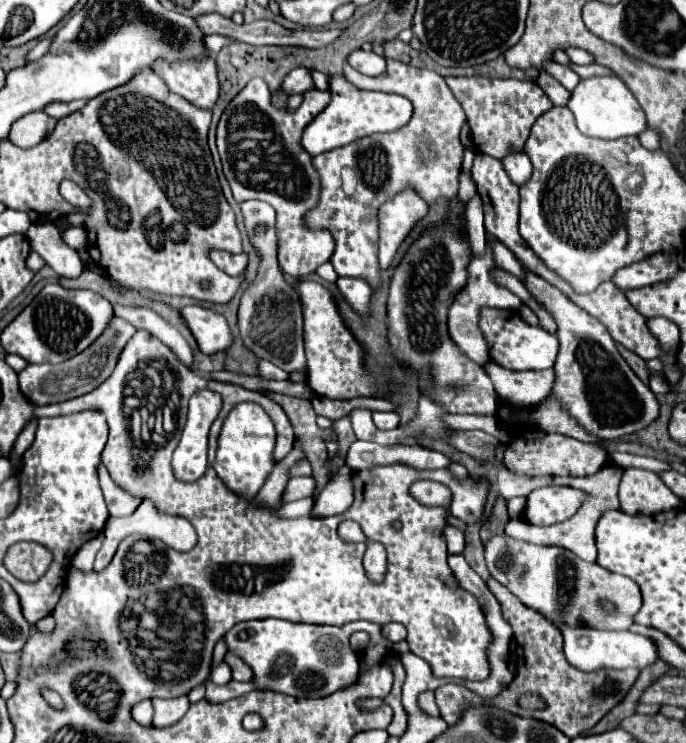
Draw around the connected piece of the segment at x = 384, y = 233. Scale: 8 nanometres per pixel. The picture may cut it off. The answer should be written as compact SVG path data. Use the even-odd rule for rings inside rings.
M399 191L395 199L389 199L379 209L379 265L381 269L391 267L401 241L409 235L415 221L427 215L427 203L419 199L417 191Z

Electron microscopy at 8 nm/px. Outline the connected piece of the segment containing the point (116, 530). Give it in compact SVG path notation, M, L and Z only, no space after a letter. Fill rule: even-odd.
M144 500L133 515L121 517L121 519L109 517L109 521L107 521L107 525L105 525L105 531L103 531L105 541L103 541L103 545L101 545L99 553L97 553L93 569L95 571L105 569L105 565L113 559L113 555L115 555L119 543L123 541L123 537L127 537L127 535L131 535L131 533L145 533L145 535L149 535L149 537L157 537L157 539L161 539L163 543L167 543L169 547L173 547L173 549L177 549L177 551L189 551L189 549L193 549L195 543L197 543L195 529L191 527L191 523L187 523L185 517L160 513L151 500Z

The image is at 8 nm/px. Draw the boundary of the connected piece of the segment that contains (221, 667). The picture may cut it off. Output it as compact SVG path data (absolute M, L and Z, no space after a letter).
M219 663L211 669L211 681L217 685L225 685L227 681L231 681L231 667L227 667L227 663Z

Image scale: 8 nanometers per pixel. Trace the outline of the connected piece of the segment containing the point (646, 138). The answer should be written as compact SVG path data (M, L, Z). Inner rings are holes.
M647 127L647 131L643 131L643 135L639 135L639 143L645 149L657 149L659 147L659 135Z

